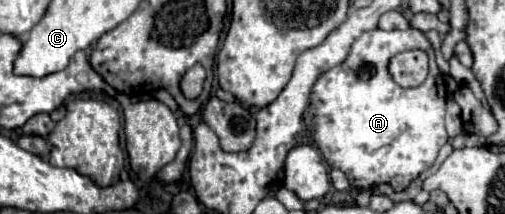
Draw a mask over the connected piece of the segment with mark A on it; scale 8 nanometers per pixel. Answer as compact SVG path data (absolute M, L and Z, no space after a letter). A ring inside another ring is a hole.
M373 29L363 33L353 43L349 57L331 71L323 73L313 91L311 91L311 125L309 131L313 135L313 141L321 149L323 157L327 159L331 169L339 169L347 175L349 183L357 189L369 189L373 185L389 183L395 191L403 191L413 179L421 175L421 171L429 169L439 153L439 149L449 141L443 119L445 119L445 101L447 101L447 87L445 79L435 63L435 53L419 29L407 29L407 31L383 31ZM421 49L429 55L429 75L419 87L399 87L393 77L389 75L389 59L397 55L399 51L411 51Z

